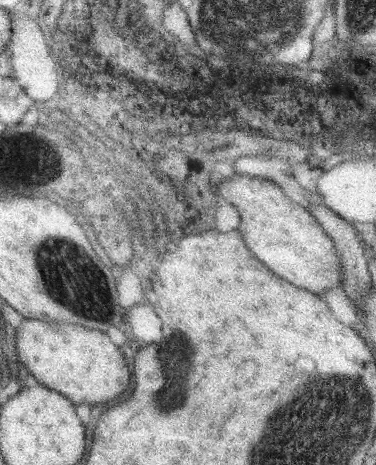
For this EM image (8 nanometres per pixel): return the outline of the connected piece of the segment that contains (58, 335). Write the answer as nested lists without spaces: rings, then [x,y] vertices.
[[[24,317],[17,332],[21,362],[41,385],[62,392],[73,403],[101,404],[119,398],[131,384],[131,368],[109,334],[71,323],[51,323]]]

